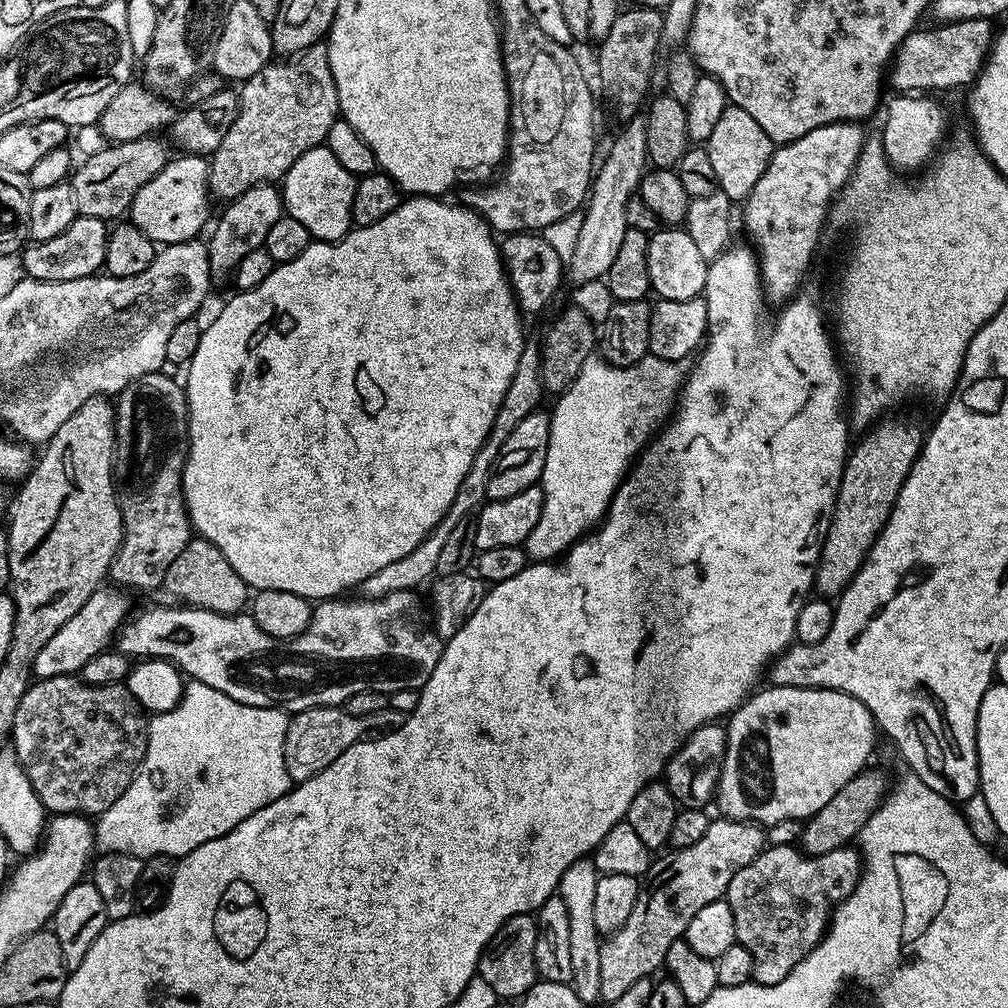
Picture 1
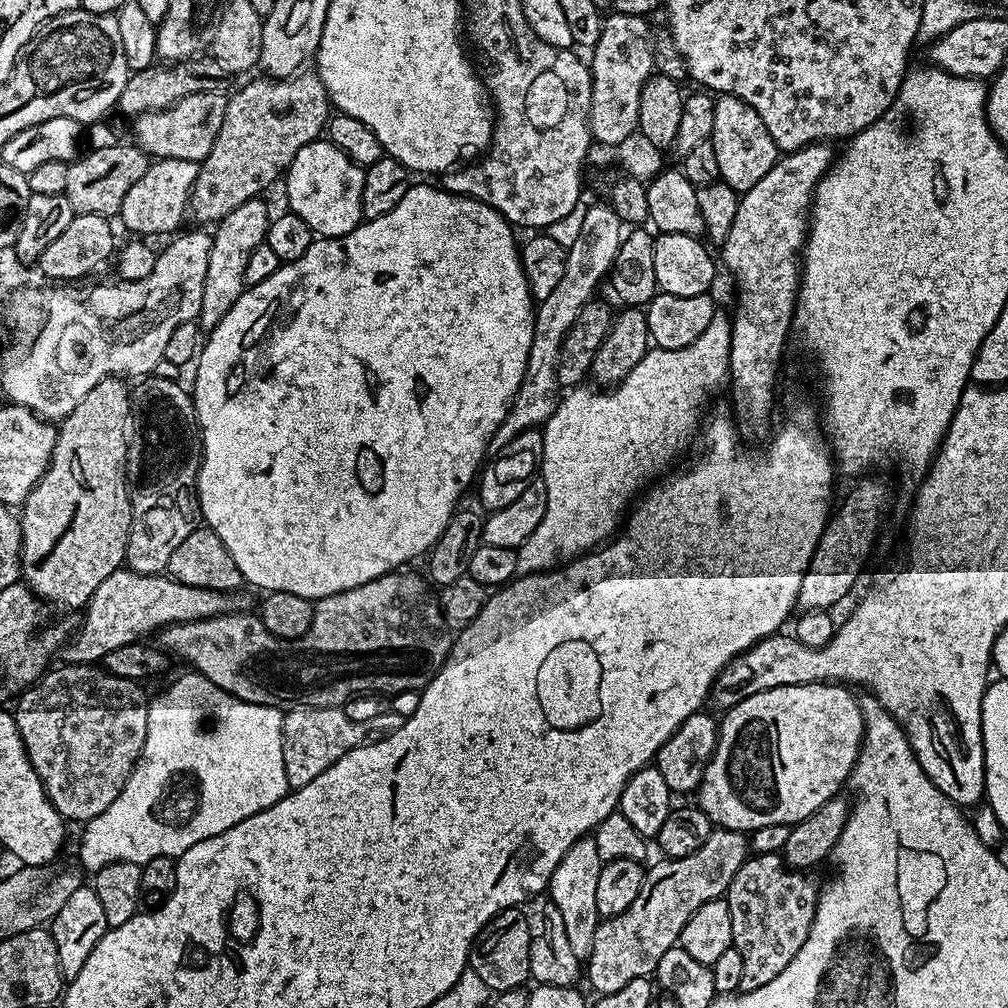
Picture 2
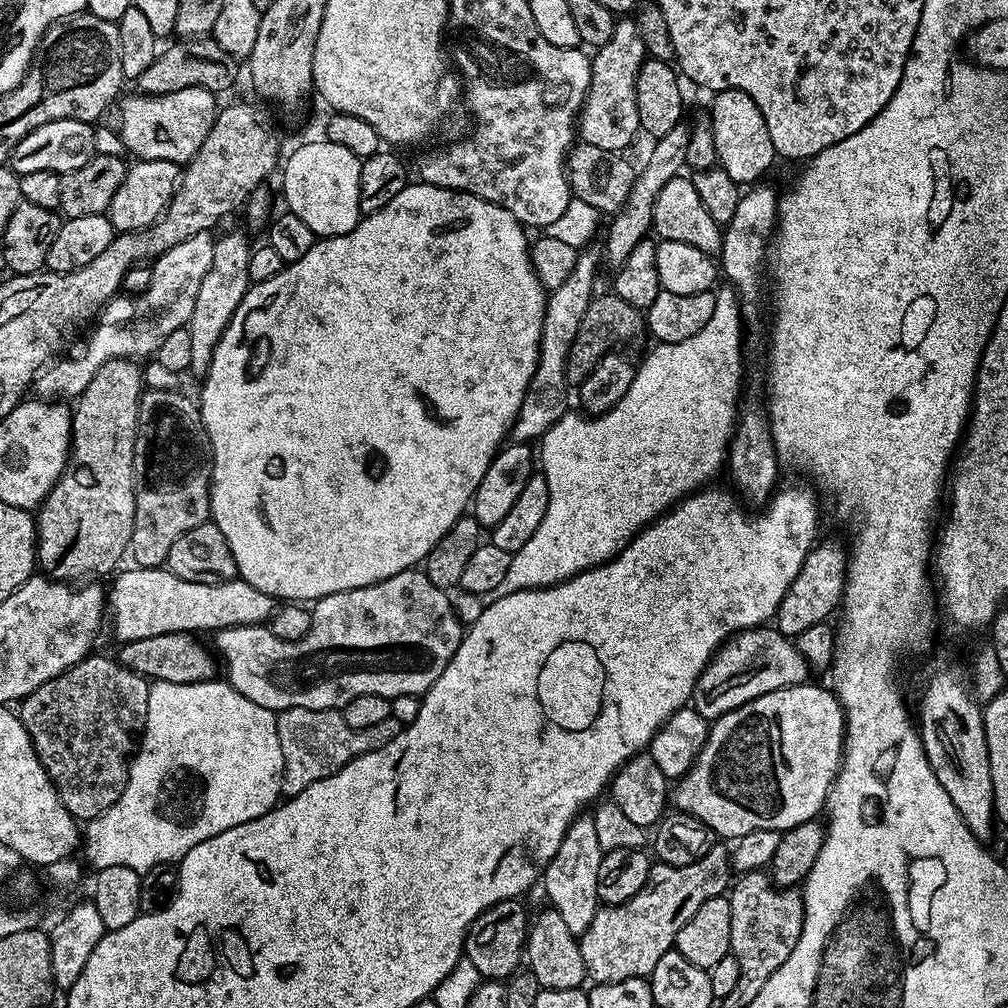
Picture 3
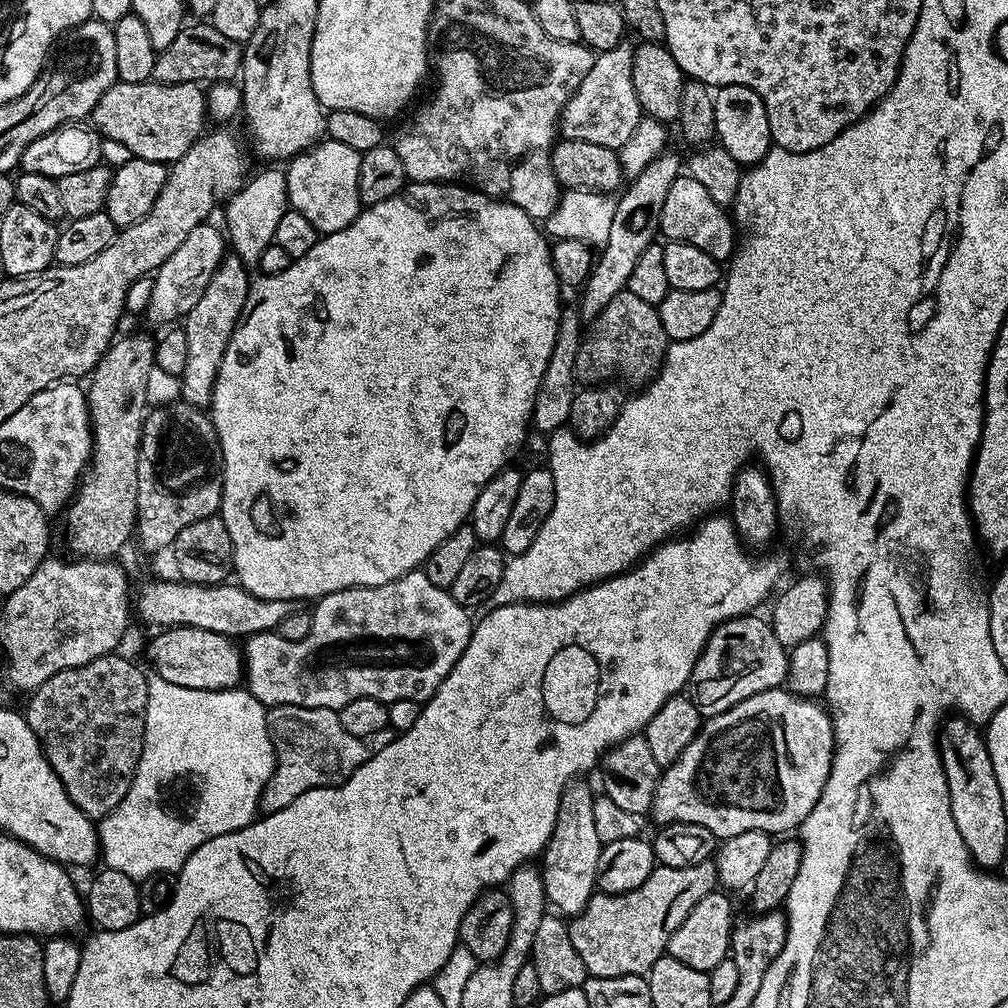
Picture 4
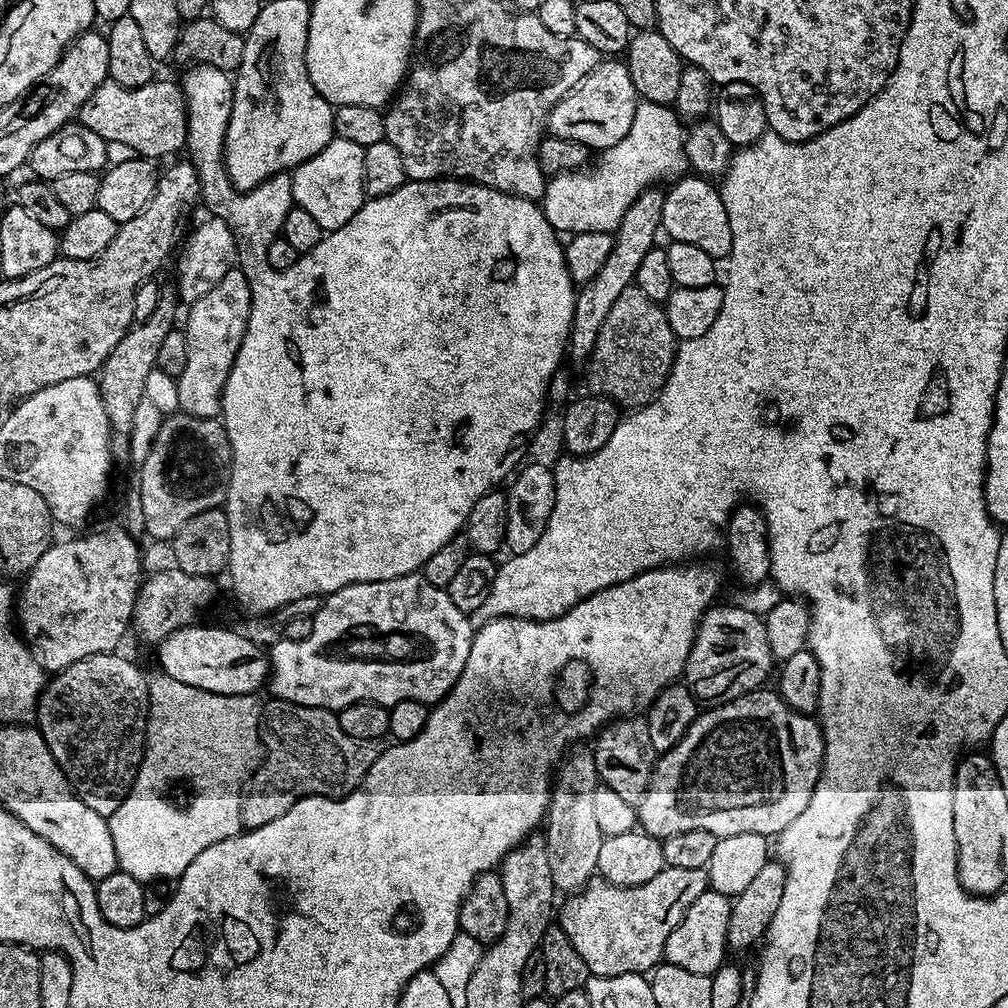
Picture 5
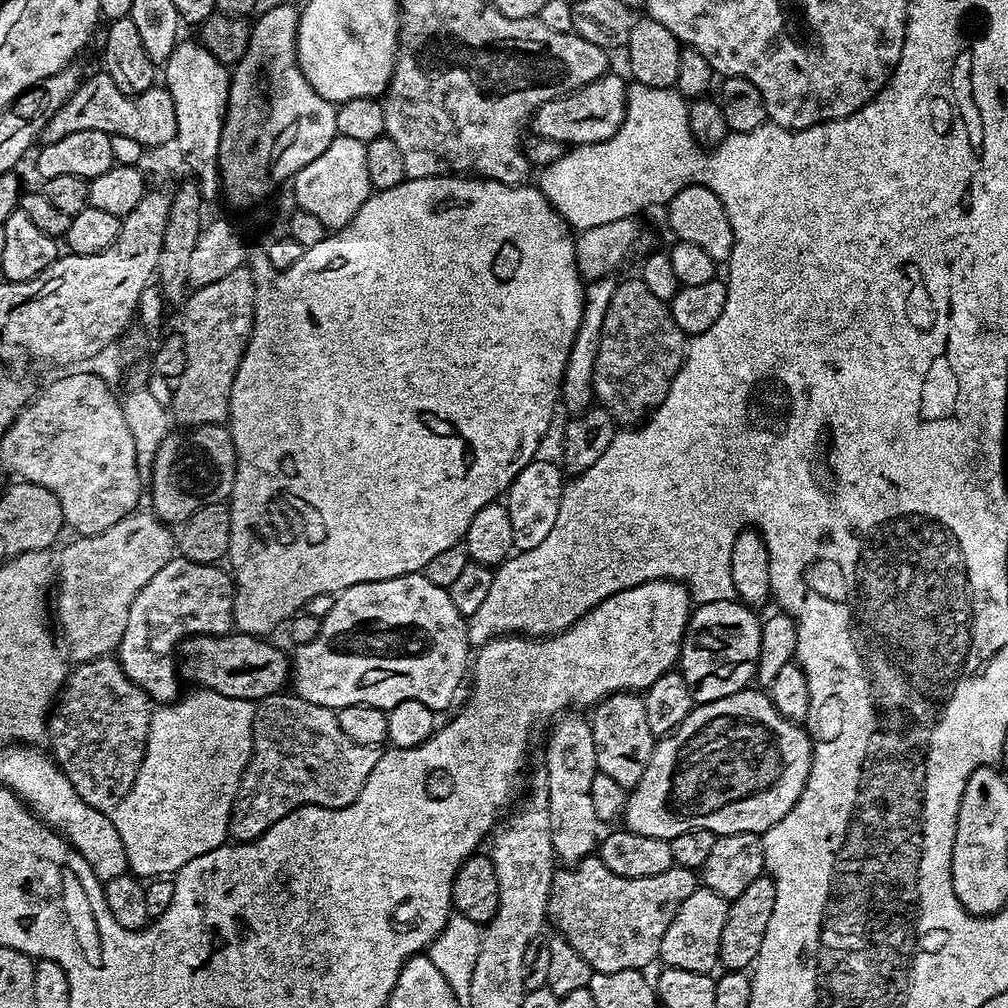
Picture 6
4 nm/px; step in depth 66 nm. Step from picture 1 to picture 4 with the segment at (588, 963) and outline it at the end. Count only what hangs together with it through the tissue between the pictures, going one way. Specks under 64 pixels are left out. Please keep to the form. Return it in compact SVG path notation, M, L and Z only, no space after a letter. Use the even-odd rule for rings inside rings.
M573 782L566 786L558 806L558 818L554 834L542 853L540 876L544 880L544 895L547 903L552 904L561 917L576 916L590 902L597 891L596 871L598 854L601 850L600 839L594 827L594 791L584 782Z

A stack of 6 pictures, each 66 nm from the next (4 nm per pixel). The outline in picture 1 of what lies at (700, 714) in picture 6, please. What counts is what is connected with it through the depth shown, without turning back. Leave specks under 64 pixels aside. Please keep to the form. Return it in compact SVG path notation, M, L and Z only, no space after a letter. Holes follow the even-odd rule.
M767 687L753 691L727 717L728 741L714 804L724 811L721 813L727 819L750 820L761 826L777 824L786 818L807 821L871 761L868 759L876 748L878 737L876 721L858 698L845 692L829 688Z

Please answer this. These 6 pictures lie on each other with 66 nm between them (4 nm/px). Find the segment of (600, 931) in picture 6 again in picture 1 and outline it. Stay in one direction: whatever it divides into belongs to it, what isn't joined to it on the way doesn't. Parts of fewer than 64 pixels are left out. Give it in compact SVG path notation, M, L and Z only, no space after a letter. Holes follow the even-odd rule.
M713 819L709 823L706 834L702 834L702 839L694 842L694 846L669 851L669 856L664 856L661 860L660 857L653 859L646 883L640 889L638 902L634 902L634 910L630 910L630 918L626 918L620 929L611 933L600 945L601 1001L607 1002L618 998L630 986L634 986L634 982L647 980L653 975L651 972L661 971L666 950L670 950L670 946L674 946L674 942L683 937L686 926L690 926L690 918L694 918L694 914L698 914L702 906L721 899L728 891L730 878L734 878L734 874L742 866L750 866L750 862L754 862L754 858L758 858L758 854L764 851L766 832L761 825L754 824L750 820L719 819Z

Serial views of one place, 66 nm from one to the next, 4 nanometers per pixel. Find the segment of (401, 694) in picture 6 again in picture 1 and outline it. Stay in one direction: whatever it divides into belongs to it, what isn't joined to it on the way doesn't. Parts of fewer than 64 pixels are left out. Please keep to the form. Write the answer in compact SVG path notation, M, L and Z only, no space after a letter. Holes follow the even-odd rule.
M394 590L385 596L375 598L359 598L360 600L344 600L348 598L333 598L317 603L312 610L310 626L301 636L295 636L292 640L279 640L270 638L258 622L254 622L251 614L229 614L226 612L211 612L205 608L193 608L191 606L176 606L180 608L148 608L131 617L120 629L114 648L117 652L124 652L129 658L147 658L150 660L168 660L180 669L185 677L206 682L206 686L214 686L214 690L222 690L226 698L234 698L234 702L242 702L246 706L258 706L259 708L282 708L289 714L295 714L307 708L322 708L325 706L340 706L350 694L358 694L358 690L378 690L379 692L393 693L398 690L417 690L424 687L424 683L434 674L434 666L438 666L444 644L435 627L430 623L429 617L424 617L426 604L416 597L413 590Z

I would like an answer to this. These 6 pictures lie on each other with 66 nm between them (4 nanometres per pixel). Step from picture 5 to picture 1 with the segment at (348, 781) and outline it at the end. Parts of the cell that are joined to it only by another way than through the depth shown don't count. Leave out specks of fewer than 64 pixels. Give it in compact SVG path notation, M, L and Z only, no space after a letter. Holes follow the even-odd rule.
M340 706L307 708L297 712L288 721L286 742L284 743L288 779L292 782L309 780L314 778L314 774L326 770L326 766L330 766L330 762L334 762L334 758L338 758L338 754L342 754L342 750L354 746L362 739L365 735L364 724L368 724L369 730L372 731L369 733L376 734L381 730L389 732L398 730L407 721L407 712L394 710L391 706L378 710L378 714L370 714L366 720L362 716L346 714L343 707Z

